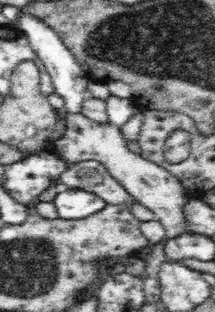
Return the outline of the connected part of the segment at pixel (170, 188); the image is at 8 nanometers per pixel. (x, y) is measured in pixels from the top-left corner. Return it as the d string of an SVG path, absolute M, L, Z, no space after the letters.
M82 112L66 113L64 119L67 124L65 134L57 140L56 144L50 146L53 154L59 155L71 164L82 161L101 162L137 203L155 215L156 219L165 227L166 239L185 233L184 207L190 199L187 197L183 185L173 174L129 150L129 144L123 138L119 127L111 125L109 122L105 122L105 124L95 122Z

